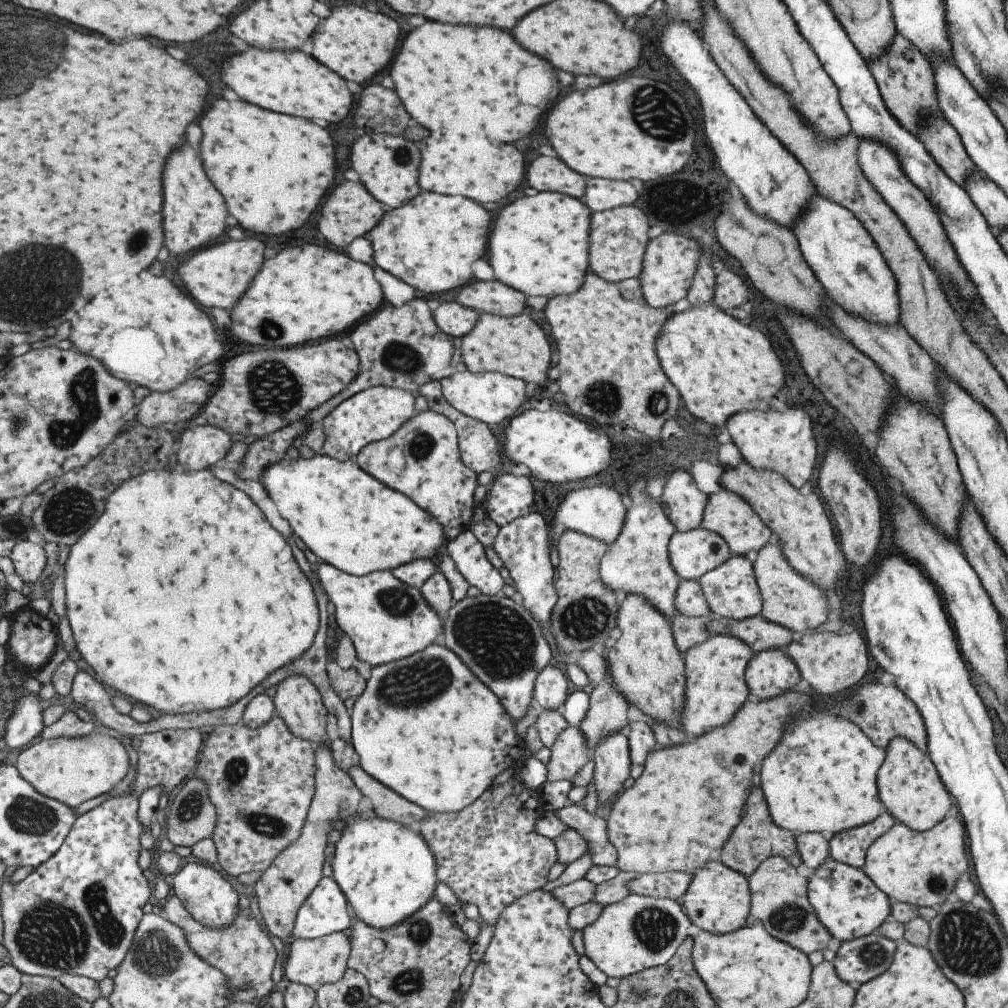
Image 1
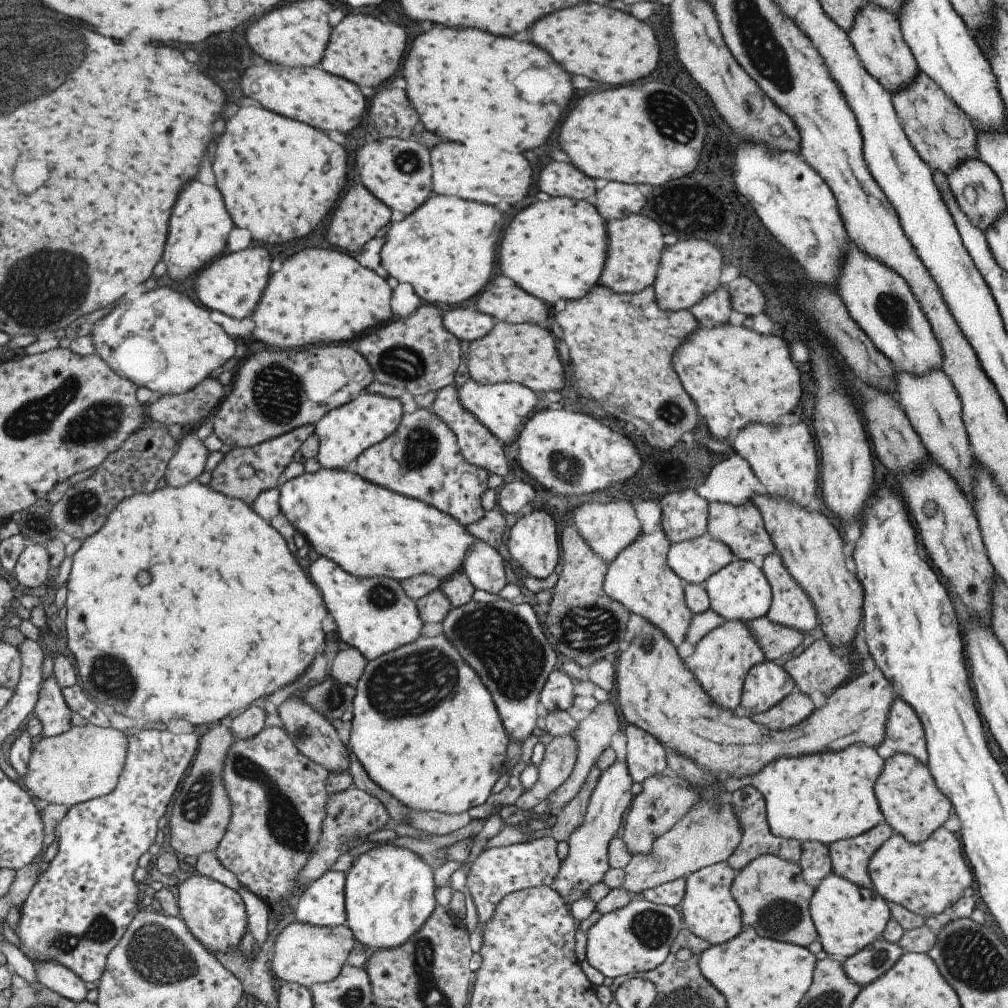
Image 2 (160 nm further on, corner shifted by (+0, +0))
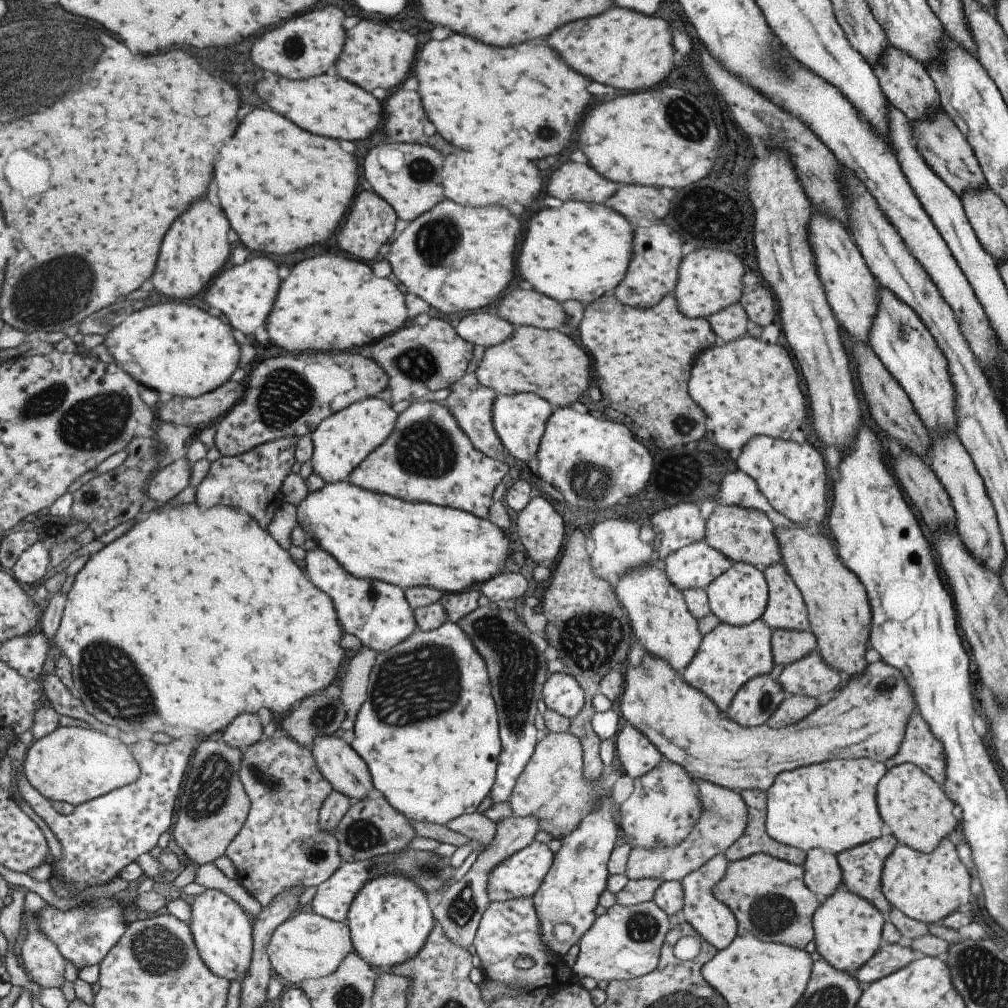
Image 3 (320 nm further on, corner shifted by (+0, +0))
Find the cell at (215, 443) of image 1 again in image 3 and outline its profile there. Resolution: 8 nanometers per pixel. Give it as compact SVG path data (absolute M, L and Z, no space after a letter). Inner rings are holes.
M185 456L170 464L160 466L159 472L151 478L147 486L147 497L161 504L173 499L189 484L191 462Z

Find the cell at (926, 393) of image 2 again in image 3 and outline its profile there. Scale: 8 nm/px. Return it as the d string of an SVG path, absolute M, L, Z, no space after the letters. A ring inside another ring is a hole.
M953 432L933 438L933 444L929 448L929 464L933 474L939 478L941 486L945 488L951 500L951 506L955 510L955 516L957 516L955 526L957 526L957 534L961 534L961 544L965 546L969 554L973 554L973 558L977 558L977 562L981 562L981 566L997 574L1005 552L1003 552L1003 542L995 522L995 512L991 508L991 502L983 490L981 478L975 471L969 454Z

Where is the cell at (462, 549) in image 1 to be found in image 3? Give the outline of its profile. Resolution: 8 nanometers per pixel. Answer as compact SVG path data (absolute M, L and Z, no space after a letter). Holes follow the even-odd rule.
M499 572L493 578L481 582L477 586L480 594L485 595L488 601L503 604L506 600L514 600L524 596L527 590L527 582L519 573Z

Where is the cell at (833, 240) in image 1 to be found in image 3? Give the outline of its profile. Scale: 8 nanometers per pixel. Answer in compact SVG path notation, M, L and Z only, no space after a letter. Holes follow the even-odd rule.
M877 288L875 294L879 294L877 312L873 314L873 322L867 332L871 350L877 354L877 358L889 374L893 374L895 382L905 390L915 414L919 416L921 424L929 434L943 434L945 430L956 430L953 408L955 392L953 384L949 382L945 356L937 349L929 330L905 302L893 296L889 288Z

